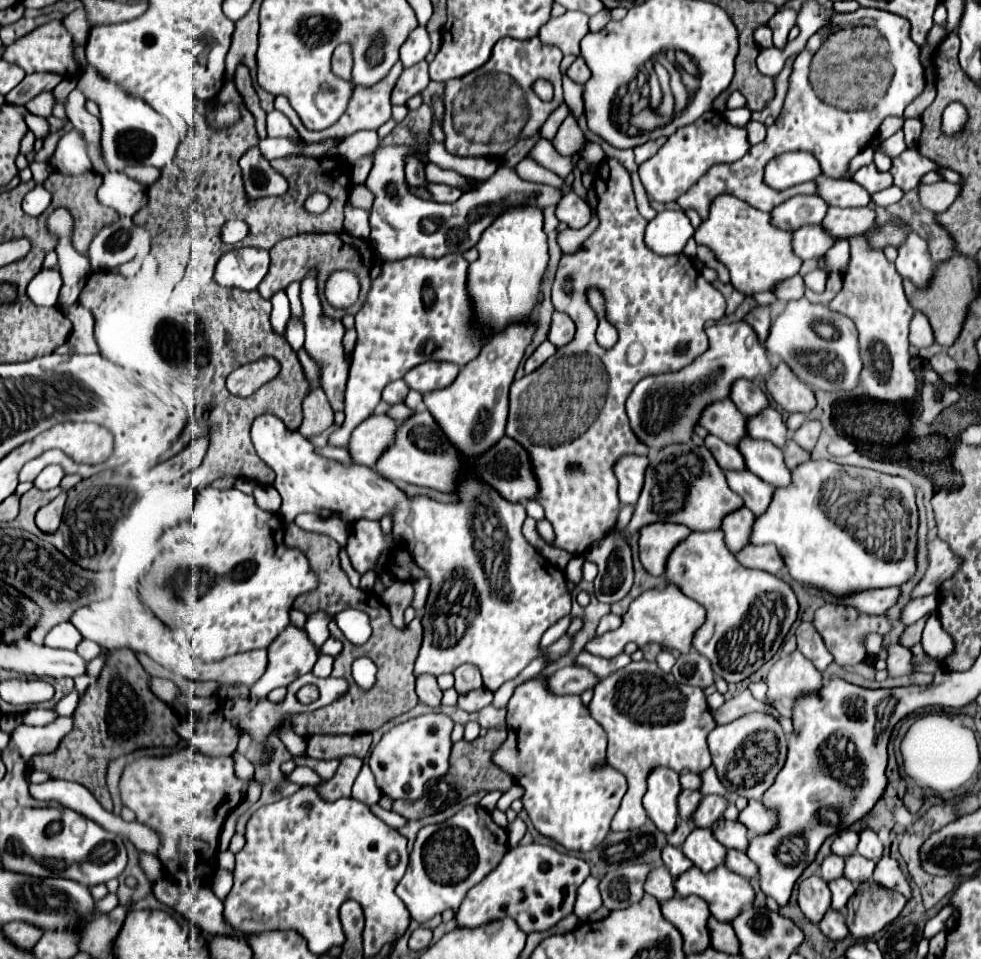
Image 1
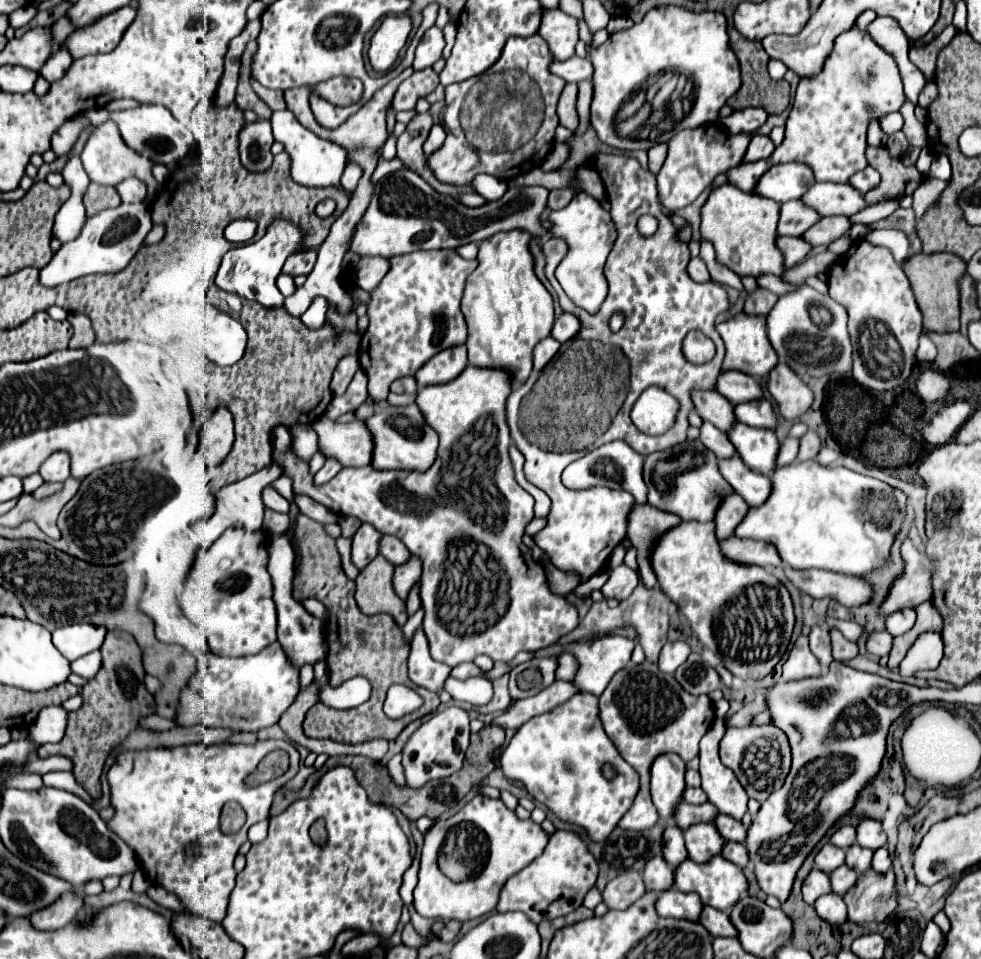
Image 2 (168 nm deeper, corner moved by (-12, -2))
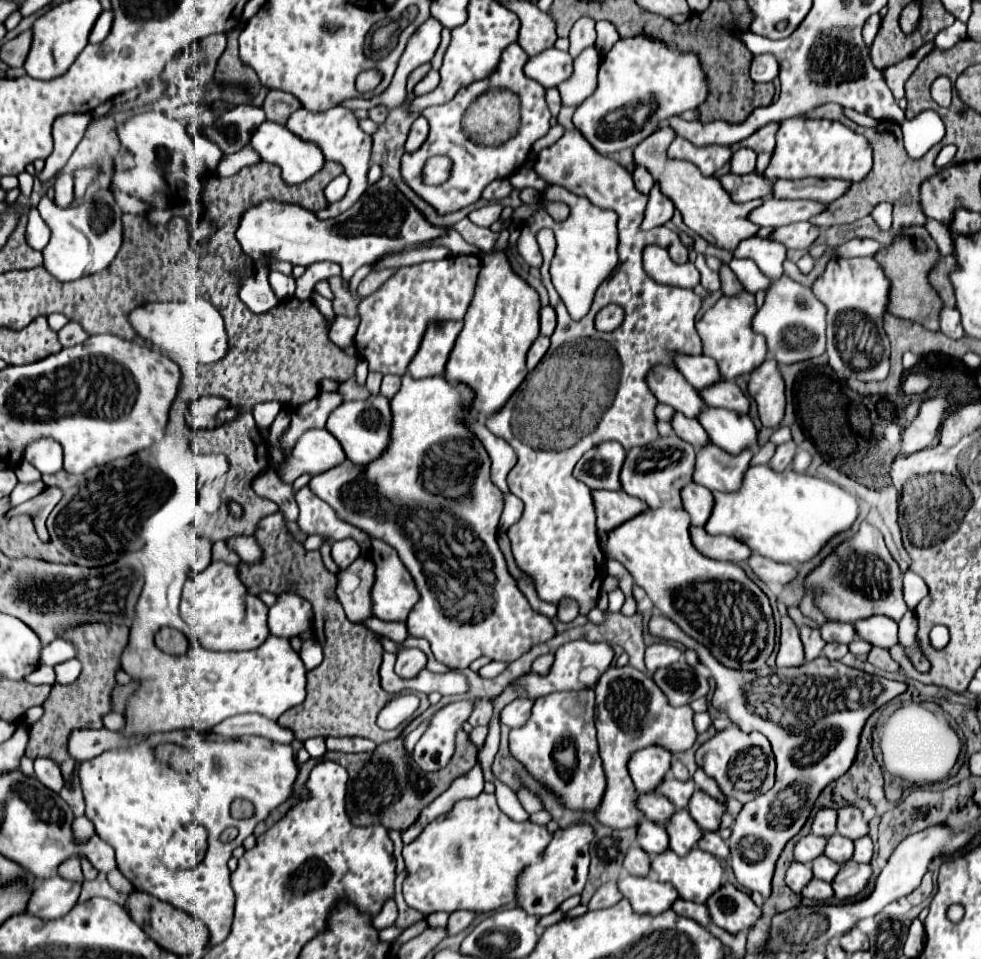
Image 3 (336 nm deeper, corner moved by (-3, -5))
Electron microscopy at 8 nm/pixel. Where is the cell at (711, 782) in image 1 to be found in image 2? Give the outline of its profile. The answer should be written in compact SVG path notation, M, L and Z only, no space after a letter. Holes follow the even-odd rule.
M716 720L714 726L704 734L700 740L700 776L702 776L702 790L706 792L708 800L724 814L742 820L746 814L748 794L738 784L734 772L722 764L718 754L718 742L726 732L724 720Z

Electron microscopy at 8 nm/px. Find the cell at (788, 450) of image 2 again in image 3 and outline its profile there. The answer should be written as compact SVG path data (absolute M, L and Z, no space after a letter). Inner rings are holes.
M765 443L765 445L761 445L761 447L757 449L757 453L753 455L753 459L751 459L751 465L769 463L769 459L773 457L773 453L775 453L775 445L773 445L773 443Z

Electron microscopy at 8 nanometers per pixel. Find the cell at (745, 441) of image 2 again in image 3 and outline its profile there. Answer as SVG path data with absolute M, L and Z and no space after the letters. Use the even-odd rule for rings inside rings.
M703 407L697 415L697 421L707 431L711 443L717 447L739 453L743 447L751 447L757 443L757 429L749 415L739 415L721 407Z

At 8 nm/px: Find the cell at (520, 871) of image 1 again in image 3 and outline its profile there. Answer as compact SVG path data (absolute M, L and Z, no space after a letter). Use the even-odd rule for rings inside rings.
M589 823L583 825L571 825L567 829L557 829L553 833L553 839L547 847L547 853L543 853L541 863L531 865L523 877L519 877L517 887L517 901L525 911L531 911L531 915L549 915L555 911L565 899L571 895L579 895L587 881L587 869L589 869L589 845L595 837L595 831Z

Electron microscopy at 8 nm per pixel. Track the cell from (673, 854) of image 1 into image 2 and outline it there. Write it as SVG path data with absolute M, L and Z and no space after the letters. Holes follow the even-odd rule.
M666 826L664 830L664 860L672 866L678 868L684 860L688 858L686 846L684 846L684 832L680 828Z

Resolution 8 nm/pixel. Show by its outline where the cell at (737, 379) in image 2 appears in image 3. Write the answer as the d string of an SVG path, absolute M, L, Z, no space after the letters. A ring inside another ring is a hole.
M675 353L673 359L677 371L691 383L697 391L707 387L707 383L713 383L715 379L721 379L715 361L705 355L685 355L685 353Z

